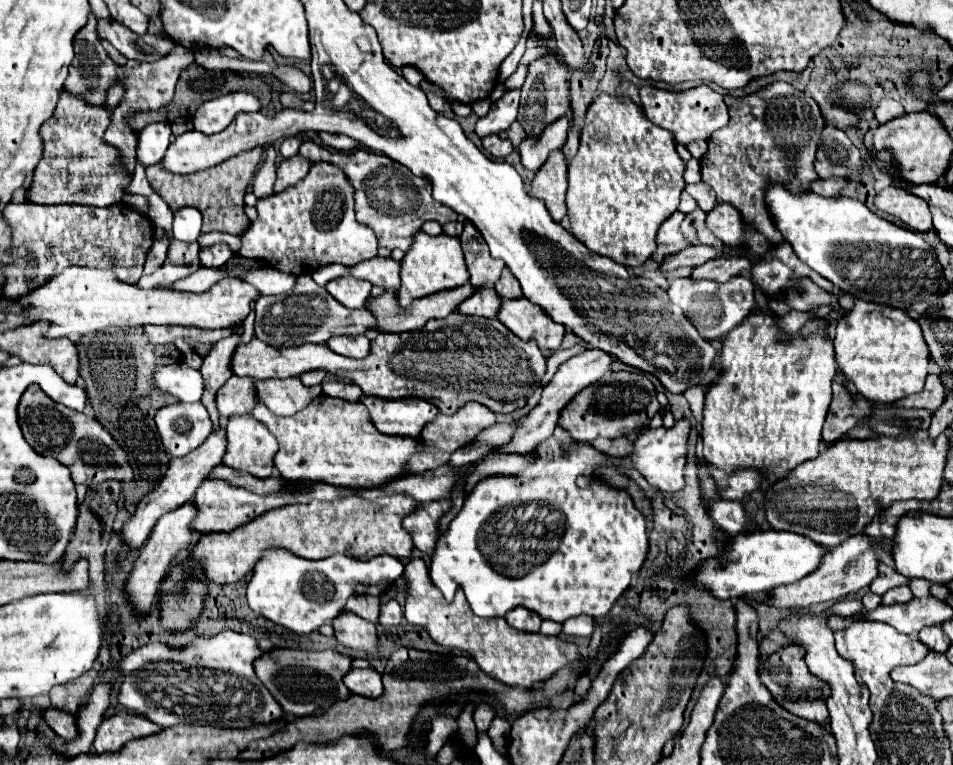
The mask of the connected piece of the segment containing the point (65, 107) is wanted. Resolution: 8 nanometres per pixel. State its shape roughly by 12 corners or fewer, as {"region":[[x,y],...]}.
{"region":[[61,90],[27,200],[111,206],[131,174],[103,140],[123,100]]}

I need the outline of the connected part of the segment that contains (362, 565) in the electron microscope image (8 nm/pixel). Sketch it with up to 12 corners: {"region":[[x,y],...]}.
{"region":[[269,550],[253,612],[293,632],[339,616],[349,596],[383,596],[401,560],[305,560]]}

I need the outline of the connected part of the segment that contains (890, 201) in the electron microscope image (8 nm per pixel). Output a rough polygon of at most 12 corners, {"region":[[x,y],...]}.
{"region":[[889,186],[877,210],[919,234],[933,228],[927,202]]}

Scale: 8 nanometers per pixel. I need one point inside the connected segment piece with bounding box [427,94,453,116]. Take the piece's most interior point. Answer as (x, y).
(439, 104)

